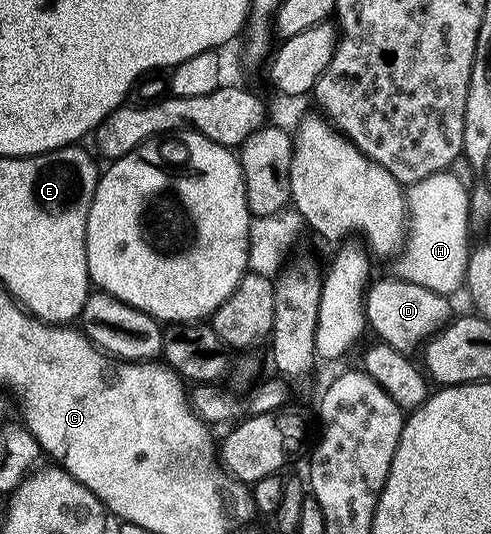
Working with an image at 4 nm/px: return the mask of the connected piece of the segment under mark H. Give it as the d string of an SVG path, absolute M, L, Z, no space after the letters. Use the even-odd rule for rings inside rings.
M440 171L425 177L408 186L406 190L407 234L405 245L396 258L394 276L411 281L423 288L431 289L441 295L454 294L454 290L462 286L465 280L466 263L471 250L471 230L469 225L469 192L468 186L453 171Z

